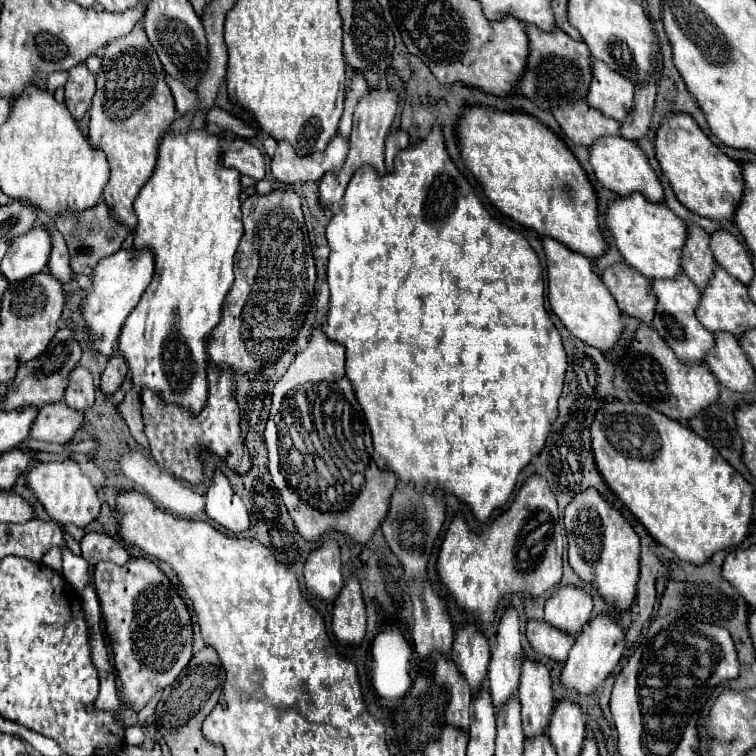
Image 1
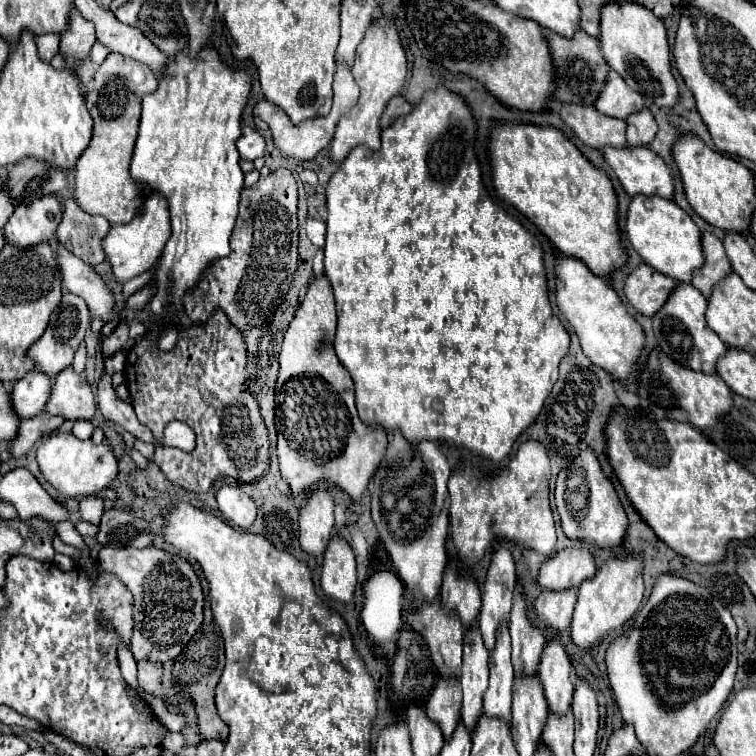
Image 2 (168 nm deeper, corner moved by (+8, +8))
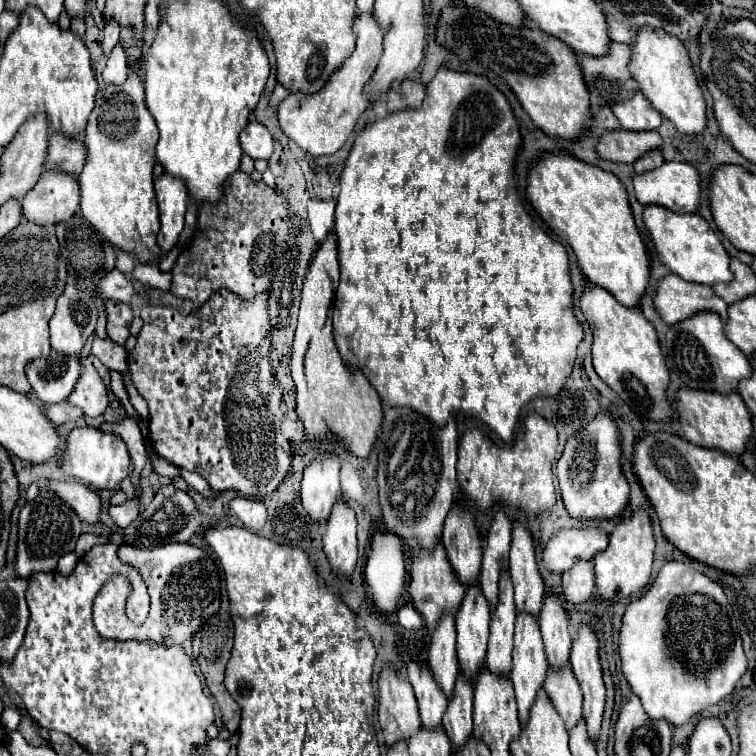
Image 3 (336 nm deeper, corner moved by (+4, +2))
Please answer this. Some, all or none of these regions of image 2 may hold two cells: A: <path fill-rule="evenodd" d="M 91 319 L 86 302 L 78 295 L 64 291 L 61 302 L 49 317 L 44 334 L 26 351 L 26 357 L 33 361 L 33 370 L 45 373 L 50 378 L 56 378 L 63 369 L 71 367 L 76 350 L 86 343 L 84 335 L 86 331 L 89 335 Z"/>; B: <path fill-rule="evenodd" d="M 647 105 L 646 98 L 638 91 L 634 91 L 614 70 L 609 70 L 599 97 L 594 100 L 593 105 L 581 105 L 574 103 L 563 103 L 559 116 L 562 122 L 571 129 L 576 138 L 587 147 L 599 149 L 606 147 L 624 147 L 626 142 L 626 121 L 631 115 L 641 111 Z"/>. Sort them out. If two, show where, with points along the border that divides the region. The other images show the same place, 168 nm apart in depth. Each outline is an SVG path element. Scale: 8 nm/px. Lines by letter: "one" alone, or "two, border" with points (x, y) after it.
A: one
B: two, border (592, 106), (608, 116), (624, 120)

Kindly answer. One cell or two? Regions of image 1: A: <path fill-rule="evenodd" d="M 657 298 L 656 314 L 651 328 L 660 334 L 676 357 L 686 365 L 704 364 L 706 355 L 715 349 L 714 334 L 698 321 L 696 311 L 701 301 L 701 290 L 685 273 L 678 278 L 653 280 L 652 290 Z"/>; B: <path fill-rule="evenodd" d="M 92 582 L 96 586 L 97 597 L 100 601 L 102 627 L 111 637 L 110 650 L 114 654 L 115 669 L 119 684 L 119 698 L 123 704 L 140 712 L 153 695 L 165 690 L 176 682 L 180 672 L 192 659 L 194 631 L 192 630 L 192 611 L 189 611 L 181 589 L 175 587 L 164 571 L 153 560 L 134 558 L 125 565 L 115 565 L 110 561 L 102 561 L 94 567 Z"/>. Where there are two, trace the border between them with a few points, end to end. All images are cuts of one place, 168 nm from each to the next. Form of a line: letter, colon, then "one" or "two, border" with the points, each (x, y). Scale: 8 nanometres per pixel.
A: one
B: one

